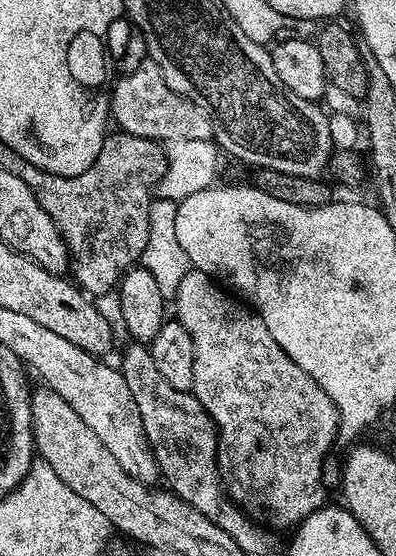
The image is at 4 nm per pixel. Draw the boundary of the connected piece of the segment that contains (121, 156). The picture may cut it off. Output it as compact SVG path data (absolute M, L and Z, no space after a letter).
M124 132L106 137L95 164L79 176L55 176L28 162L19 175L35 192L43 212L59 228L69 249L71 278L86 294L98 296L120 283L126 270L136 267L147 247L149 206L167 168L165 148L151 138Z

